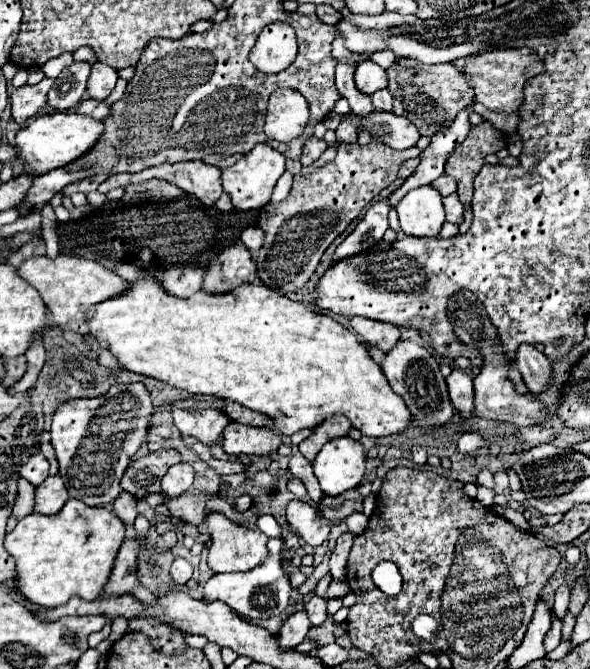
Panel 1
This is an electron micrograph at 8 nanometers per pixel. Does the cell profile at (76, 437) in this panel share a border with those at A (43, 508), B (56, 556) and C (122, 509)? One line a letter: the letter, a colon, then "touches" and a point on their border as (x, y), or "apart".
A: touches (64, 485)
B: touches (87, 504)
C: touches (115, 498)

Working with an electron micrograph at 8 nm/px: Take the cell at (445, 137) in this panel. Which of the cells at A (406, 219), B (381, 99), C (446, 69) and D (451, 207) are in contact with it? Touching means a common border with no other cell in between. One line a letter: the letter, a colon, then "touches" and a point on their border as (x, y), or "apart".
A: touches (409, 191)
B: apart
C: touches (453, 121)
D: apart

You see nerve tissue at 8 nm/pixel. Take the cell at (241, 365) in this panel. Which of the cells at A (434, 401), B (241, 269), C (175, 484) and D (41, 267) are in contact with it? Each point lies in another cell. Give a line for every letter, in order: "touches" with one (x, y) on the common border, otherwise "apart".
A: touches (397, 394)
B: touches (225, 293)
C: apart
D: touches (102, 302)

